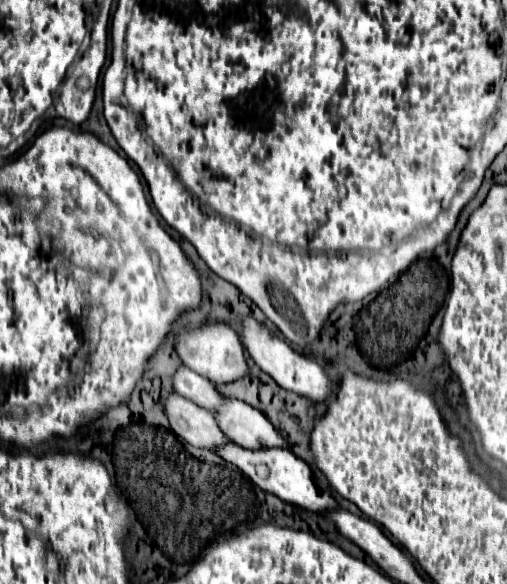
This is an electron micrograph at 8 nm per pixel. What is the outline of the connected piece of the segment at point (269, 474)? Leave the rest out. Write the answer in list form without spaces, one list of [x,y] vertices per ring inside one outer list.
[[[228,442],[228,444],[222,444],[220,448],[214,448],[212,452],[222,456],[226,462],[238,466],[258,488],[264,488],[266,492],[272,492],[274,496],[278,496],[284,502],[306,508],[310,512],[320,512],[320,508],[336,508],[336,502],[330,496],[330,492],[320,492],[316,488],[310,466],[304,460],[296,458],[286,448],[256,448],[256,450],[250,450],[250,448],[238,446],[236,442]]]

